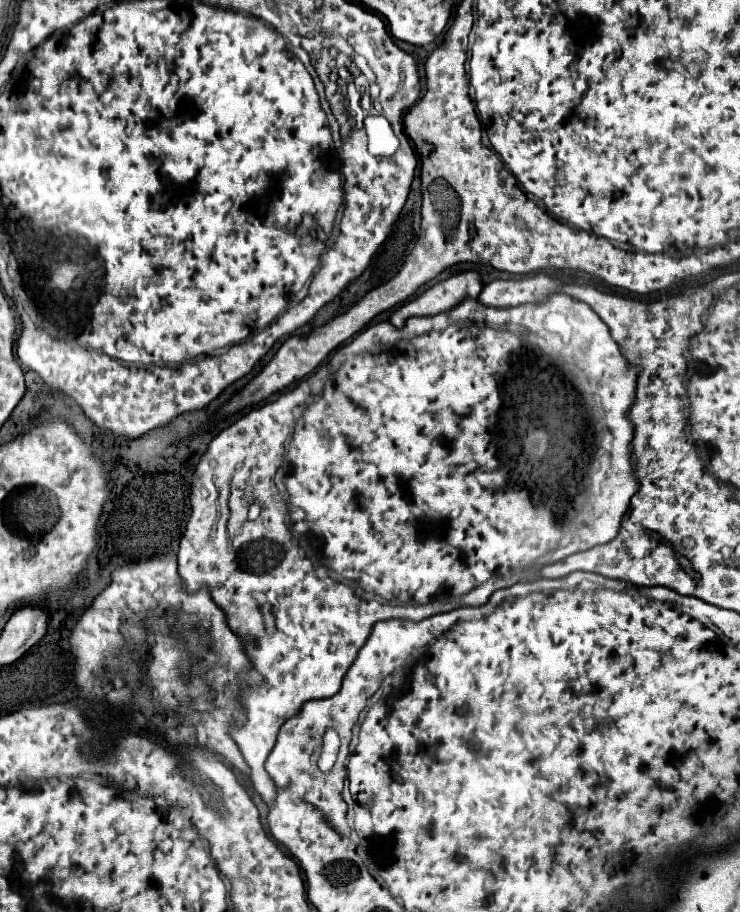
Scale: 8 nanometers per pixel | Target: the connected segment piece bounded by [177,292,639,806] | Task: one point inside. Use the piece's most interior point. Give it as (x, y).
(391, 466)

